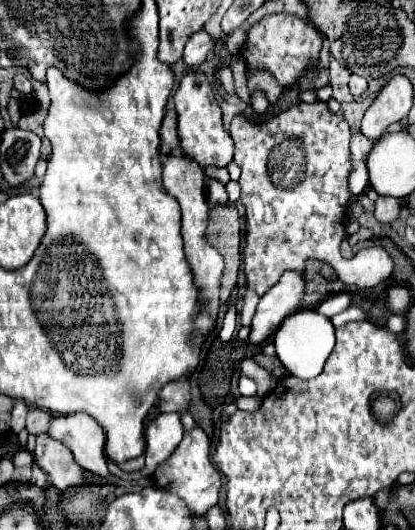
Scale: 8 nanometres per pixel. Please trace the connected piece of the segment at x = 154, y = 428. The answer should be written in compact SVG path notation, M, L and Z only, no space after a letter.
M161 413L149 421L145 429L145 467L137 473L123 473L113 461L107 461L109 471L121 479L143 479L151 477L155 467L173 453L181 443L185 429L181 425L181 413Z

